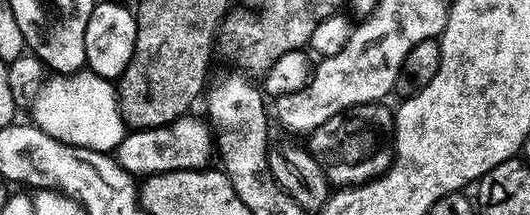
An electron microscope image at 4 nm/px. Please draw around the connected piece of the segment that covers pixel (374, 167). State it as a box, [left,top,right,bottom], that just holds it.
[308,103,392,186]

